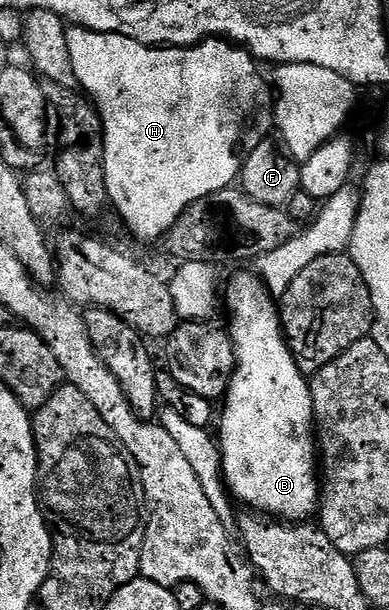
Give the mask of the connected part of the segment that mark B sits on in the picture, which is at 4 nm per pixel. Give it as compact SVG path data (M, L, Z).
M253 271L231 278L226 288L226 304L230 307L228 331L234 339L234 353L238 359L230 388L224 397L226 409L220 412L222 475L226 487L235 501L243 500L248 507L259 508L262 511L259 513L286 522L309 521L310 515L313 512L315 515L320 508L320 476L316 471L316 425L310 380L294 360L294 352L282 331L282 317L275 297Z

